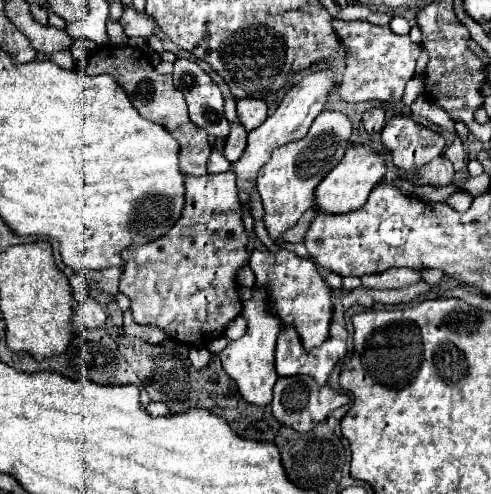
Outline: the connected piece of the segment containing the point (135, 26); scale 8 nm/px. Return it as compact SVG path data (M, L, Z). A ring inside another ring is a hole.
M124 8L122 16L120 16L120 24L122 24L124 34L126 34L128 38L134 38L134 36L148 38L148 36L152 36L154 30L156 30L156 22L154 22L150 16L136 12L134 8Z

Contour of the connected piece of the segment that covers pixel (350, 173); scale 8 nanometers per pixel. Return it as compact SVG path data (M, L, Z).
M350 146L344 152L342 162L338 162L330 170L330 176L326 176L326 180L322 180L322 184L318 184L316 208L326 214L346 214L346 212L362 208L368 200L370 190L382 180L384 172L386 172L386 164L384 164L382 154L370 152L366 146Z

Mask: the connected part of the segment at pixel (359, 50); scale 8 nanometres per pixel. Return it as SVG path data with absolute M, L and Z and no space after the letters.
M334 18L332 26L346 46L346 70L338 86L340 100L400 102L406 82L414 76L414 66L420 54L420 46L410 42L410 36L396 36L388 26L374 26L364 20L344 22Z

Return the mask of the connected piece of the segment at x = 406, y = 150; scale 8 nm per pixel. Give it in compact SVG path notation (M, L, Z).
M392 116L380 136L392 156L392 162L402 170L422 168L432 158L444 154L446 146L442 134L432 132L408 116Z

